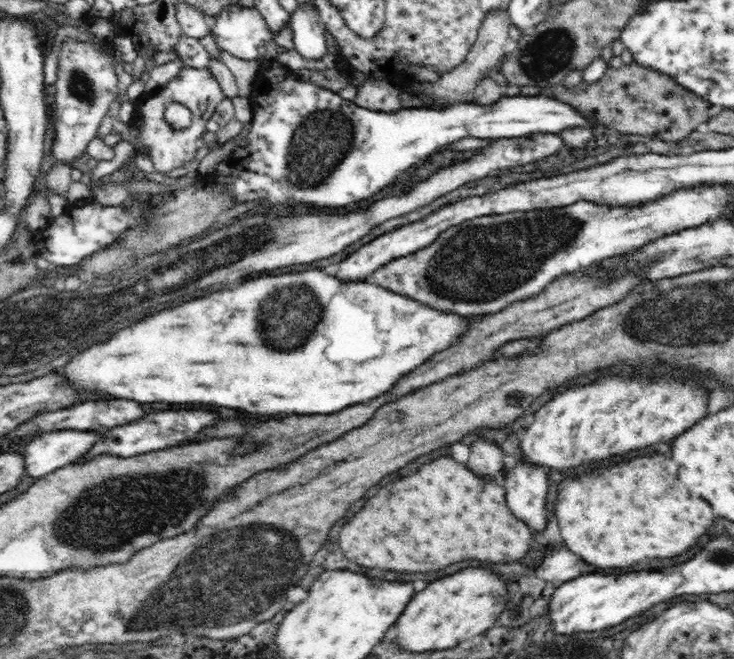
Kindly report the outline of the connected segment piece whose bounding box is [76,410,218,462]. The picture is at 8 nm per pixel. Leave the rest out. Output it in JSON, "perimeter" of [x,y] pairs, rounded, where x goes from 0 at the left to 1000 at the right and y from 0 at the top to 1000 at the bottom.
{"perimeter":[[[218,622],[218,625],[204,625],[196,634],[180,640],[180,643],[169,643],[169,646],[155,646],[147,649],[142,656],[136,656],[136,668],[123,678],[123,683],[109,693],[108,701],[120,701],[136,689],[154,689],[155,692],[185,692],[193,686],[204,686],[204,683],[221,683],[226,677],[237,677],[253,668],[264,668],[270,662],[272,653],[278,653],[281,646],[292,643],[292,637],[297,637],[292,628],[286,625],[256,625],[256,622]]]}

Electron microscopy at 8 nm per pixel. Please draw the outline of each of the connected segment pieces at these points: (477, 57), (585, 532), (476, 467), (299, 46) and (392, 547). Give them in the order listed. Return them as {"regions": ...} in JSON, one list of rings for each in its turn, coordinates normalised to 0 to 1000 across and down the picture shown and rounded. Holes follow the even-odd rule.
{"regions":[[[[691,15],[673,17],[668,23],[662,24],[659,35],[655,38],[654,47],[651,47],[649,64],[643,68],[640,80],[636,88],[624,99],[619,106],[599,114],[593,124],[559,124],[552,134],[563,134],[568,143],[584,149],[587,155],[584,158],[586,165],[602,167],[602,164],[613,164],[619,158],[632,158],[643,155],[646,147],[646,134],[651,131],[651,124],[657,118],[665,117],[668,106],[683,94],[683,90],[689,85],[689,79],[696,71],[696,62],[692,56],[692,42],[698,32],[692,26]]],[[[894,689],[864,695],[853,704],[837,704],[823,713],[798,719],[790,731],[766,734],[757,756],[757,783],[763,795],[766,816],[771,829],[787,841],[796,853],[815,862],[856,862],[877,850],[896,847],[921,847],[937,838],[954,822],[962,804],[973,792],[967,765],[956,756],[943,756],[940,747],[924,728],[924,707],[918,698]]],[[[651,668],[643,674],[643,686],[640,686],[640,701],[638,710],[654,722],[665,722],[665,725],[676,725],[684,722],[687,713],[687,687],[676,674],[665,671],[665,668]]],[[[416,8],[396,23],[401,73],[417,91],[439,91],[446,83],[443,38],[436,32],[433,12]]],[[[599,695],[578,704],[569,716],[523,737],[501,765],[463,804],[463,832],[469,844],[496,862],[515,859],[520,865],[537,868],[591,868],[629,850],[657,850],[657,853],[708,853],[725,822],[725,807],[692,774],[687,759],[687,741],[673,728],[657,728],[643,719],[632,704],[616,695]],[[507,844],[523,844],[523,856],[512,853]]]]}

